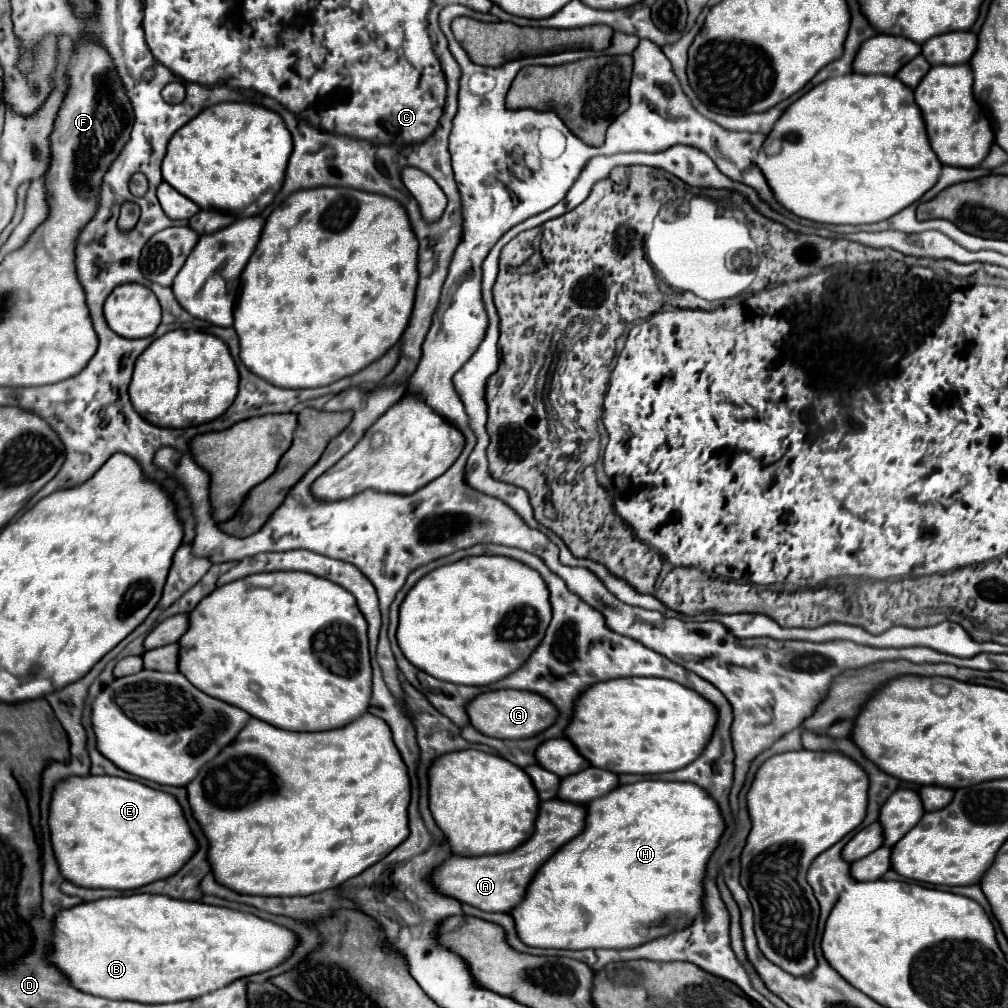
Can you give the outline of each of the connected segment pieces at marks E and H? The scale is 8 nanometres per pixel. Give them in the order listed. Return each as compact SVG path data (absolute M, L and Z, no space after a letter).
M73 776L57 782L47 824L61 876L85 888L139 888L171 876L197 848L183 810L171 794L115 776Z
M641 780L635 784L617 786L611 792L607 792L601 798L595 798L587 806L585 816L585 828L581 834L577 834L573 840L563 844L559 852L547 860L537 874L533 876L531 884L527 886L527 892L523 900L509 912L515 920L517 936L523 944L535 946L535 948L569 948L569 950L583 950L583 948L631 948L645 944L647 940L655 940L659 936L667 936L669 932L675 932L679 928L685 928L689 920L695 920L701 912L701 896L703 896L703 876L707 868L707 860L713 854L713 850L719 844L719 838L723 834L723 818L719 816L719 810L715 810L715 800L711 800L705 792L701 792L695 784L683 784L683 782L661 782L661 780Z

